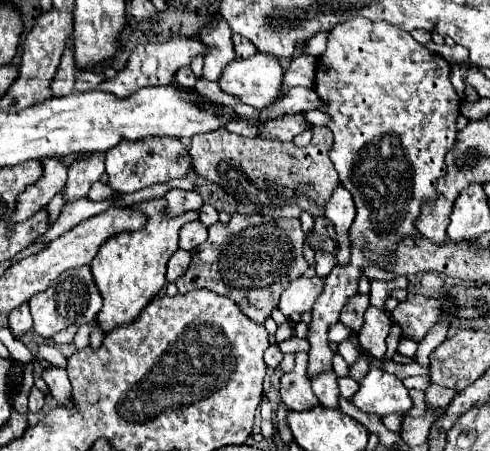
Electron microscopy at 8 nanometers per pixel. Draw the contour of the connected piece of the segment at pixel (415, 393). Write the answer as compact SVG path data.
M410 389L409 396L412 399L413 407L406 413L406 415L418 417L426 413L426 400L424 391Z

